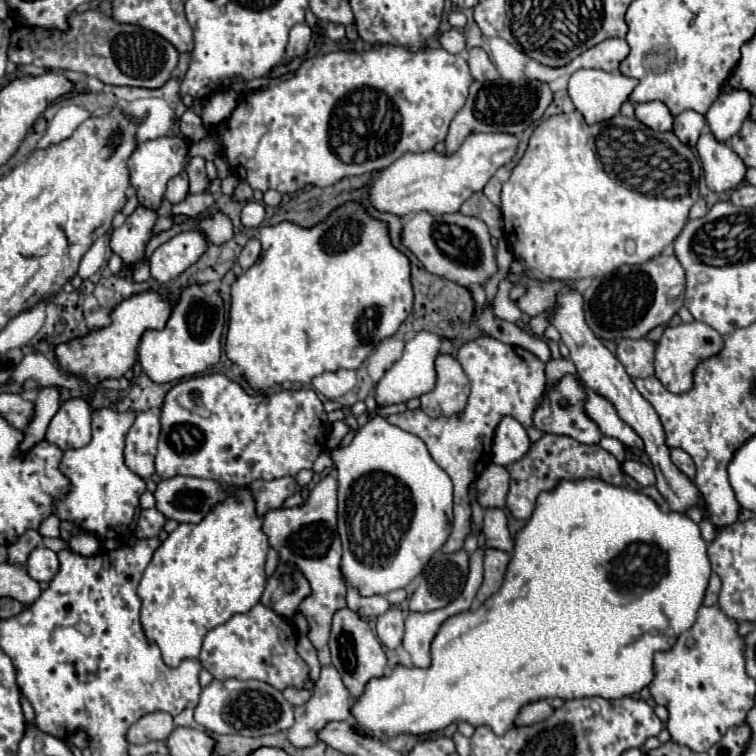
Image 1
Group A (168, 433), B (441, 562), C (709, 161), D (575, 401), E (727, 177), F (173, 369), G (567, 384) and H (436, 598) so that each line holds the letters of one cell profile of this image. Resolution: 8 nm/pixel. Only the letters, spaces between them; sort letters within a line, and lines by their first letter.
A
B H
C E
D G
F

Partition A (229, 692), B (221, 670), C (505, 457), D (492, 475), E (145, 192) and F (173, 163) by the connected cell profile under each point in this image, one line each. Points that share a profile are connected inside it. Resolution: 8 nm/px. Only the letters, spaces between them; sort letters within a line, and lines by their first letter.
A
B
C
D
E F

